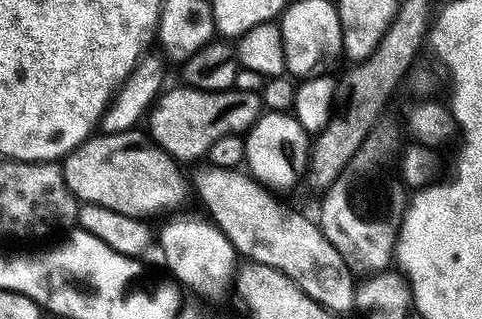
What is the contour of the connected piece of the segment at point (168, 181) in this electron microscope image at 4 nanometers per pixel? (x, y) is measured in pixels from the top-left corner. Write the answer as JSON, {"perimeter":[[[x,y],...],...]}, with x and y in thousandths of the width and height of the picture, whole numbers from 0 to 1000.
{"perimeter":[[[288,408],[197,420],[129,492],[131,555],[156,624],[176,639],[226,646],[226,658],[243,658],[243,671],[290,683],[313,683],[320,665],[330,665],[336,652],[367,649],[386,621],[388,596],[392,602],[390,567],[380,567],[380,552],[371,542],[373,517],[349,476],[336,476],[320,448],[309,445],[299,417],[297,426]]]}

